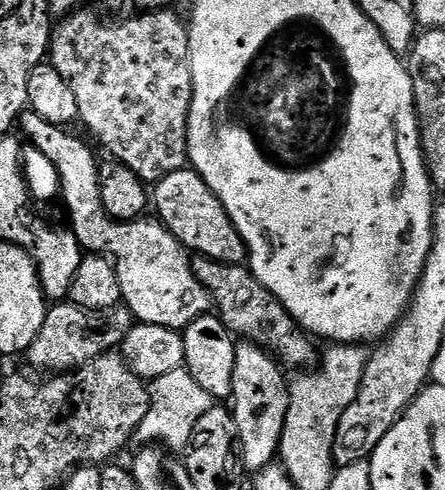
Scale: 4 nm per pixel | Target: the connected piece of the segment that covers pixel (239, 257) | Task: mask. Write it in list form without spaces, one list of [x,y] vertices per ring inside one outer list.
[[[187,167],[172,171],[172,175],[164,175],[164,179],[157,181],[152,189],[152,209],[153,212],[158,212],[155,214],[162,226],[191,254],[219,261],[222,265],[247,264],[246,244],[240,231],[236,231],[232,219],[228,219],[224,203],[216,199],[212,187],[204,183],[196,170]]]

